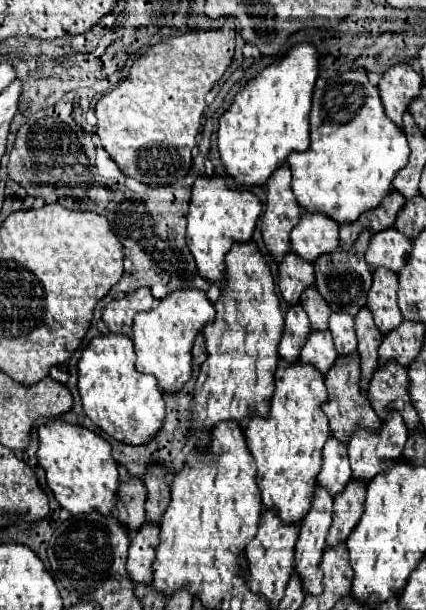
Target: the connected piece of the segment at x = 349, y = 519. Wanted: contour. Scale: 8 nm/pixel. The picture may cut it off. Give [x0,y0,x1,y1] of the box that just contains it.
[327,480,365,548]

